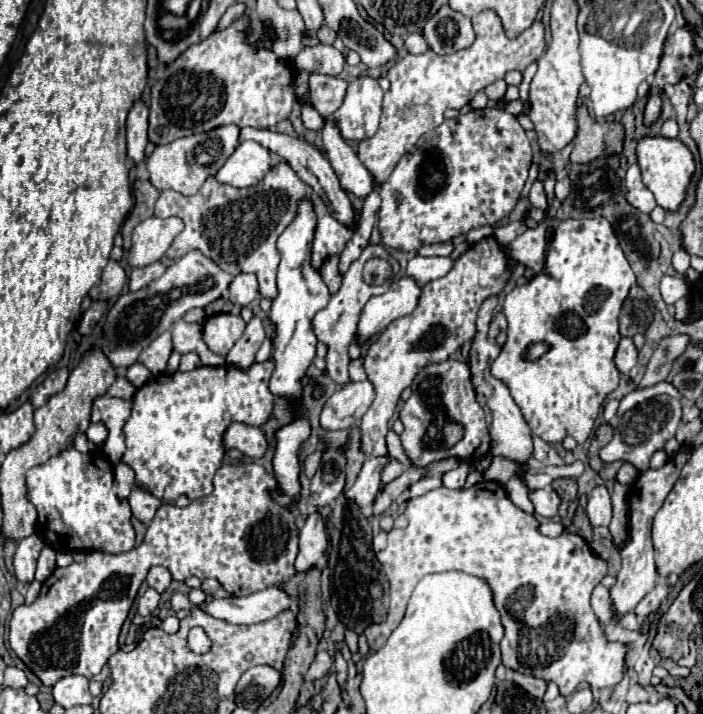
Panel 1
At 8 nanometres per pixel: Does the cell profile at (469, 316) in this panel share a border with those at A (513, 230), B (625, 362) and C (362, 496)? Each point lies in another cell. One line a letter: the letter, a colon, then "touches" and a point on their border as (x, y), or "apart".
A: touches (498, 241)
B: apart
C: touches (377, 456)

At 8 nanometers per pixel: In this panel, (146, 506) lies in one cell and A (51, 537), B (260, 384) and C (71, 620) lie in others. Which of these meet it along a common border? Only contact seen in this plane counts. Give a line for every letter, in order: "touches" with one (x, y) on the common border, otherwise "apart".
A: touches (130, 507)
B: touches (150, 492)
C: touches (154, 515)

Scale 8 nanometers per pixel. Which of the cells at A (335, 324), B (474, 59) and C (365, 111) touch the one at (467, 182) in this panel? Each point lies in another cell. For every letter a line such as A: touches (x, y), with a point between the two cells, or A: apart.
A: touches (382, 245)
B: touches (409, 150)
C: apart

